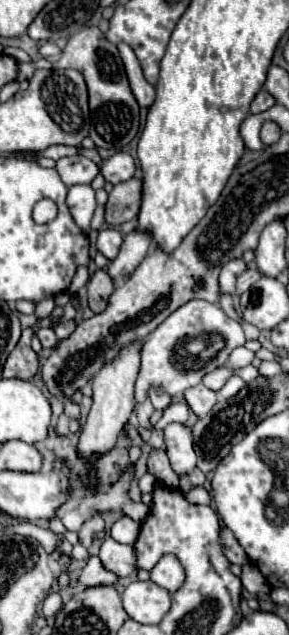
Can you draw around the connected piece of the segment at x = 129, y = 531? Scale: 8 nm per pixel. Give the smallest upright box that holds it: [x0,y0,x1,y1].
[110,515,140,545]

